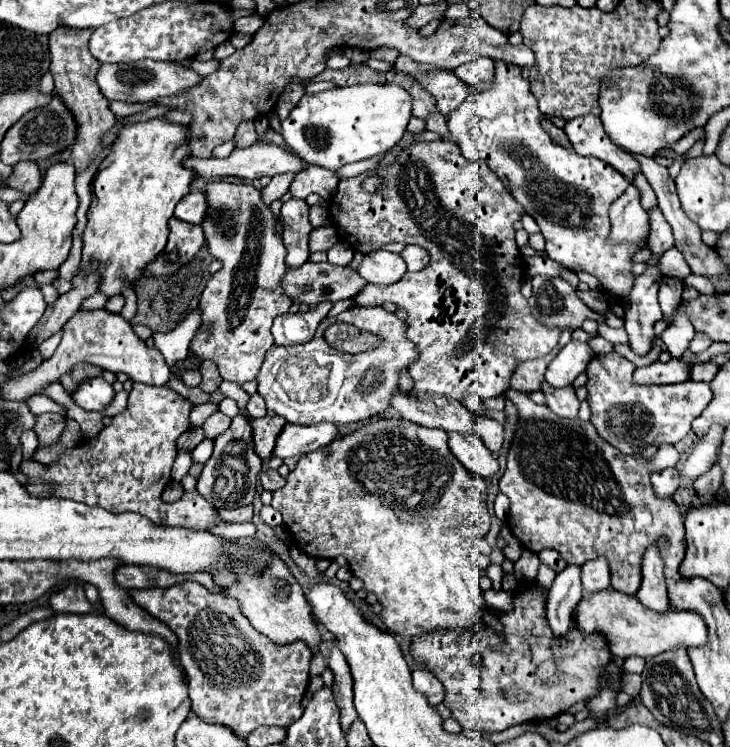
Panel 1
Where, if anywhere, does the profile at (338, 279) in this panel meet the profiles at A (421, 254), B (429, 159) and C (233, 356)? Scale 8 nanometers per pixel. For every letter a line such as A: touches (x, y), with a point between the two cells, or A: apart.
A: apart
B: touches (360, 292)
C: touches (283, 289)

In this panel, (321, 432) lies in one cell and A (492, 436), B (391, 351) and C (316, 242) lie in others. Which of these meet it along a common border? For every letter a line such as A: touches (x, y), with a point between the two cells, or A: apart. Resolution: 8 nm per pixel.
A: apart
B: touches (312, 424)
C: apart

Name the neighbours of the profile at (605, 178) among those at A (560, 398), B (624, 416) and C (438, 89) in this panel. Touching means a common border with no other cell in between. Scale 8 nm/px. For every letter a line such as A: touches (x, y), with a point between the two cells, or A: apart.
A: apart
B: apart
C: touches (467, 98)

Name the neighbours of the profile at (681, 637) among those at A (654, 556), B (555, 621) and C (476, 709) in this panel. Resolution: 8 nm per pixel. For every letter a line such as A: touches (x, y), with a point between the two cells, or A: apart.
A: touches (650, 608)
B: touches (575, 606)
C: touches (599, 634)

